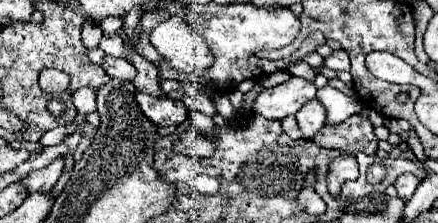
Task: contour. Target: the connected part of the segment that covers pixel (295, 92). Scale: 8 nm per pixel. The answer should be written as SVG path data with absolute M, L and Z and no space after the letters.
M292 76L290 80L274 88L262 90L254 100L252 110L262 114L268 120L274 120L274 118L282 120L290 114L296 114L314 94L316 94L316 88L310 80Z

